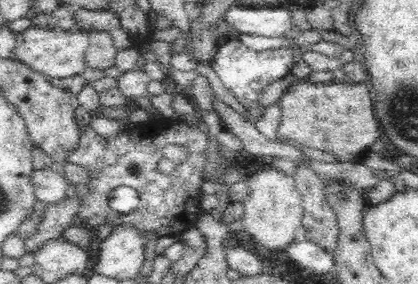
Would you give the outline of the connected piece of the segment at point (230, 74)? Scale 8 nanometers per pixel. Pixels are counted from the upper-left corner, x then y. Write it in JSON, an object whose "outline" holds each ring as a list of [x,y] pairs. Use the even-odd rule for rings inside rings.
{"outline":[[[226,40],[218,46],[218,51],[209,65],[220,77],[223,85],[229,89],[240,104],[246,109],[253,110],[259,106],[261,91],[271,85],[277,79],[284,78],[290,73],[295,63],[292,58],[295,54],[290,48],[269,49],[268,51],[257,52],[248,49],[240,40]]]}

